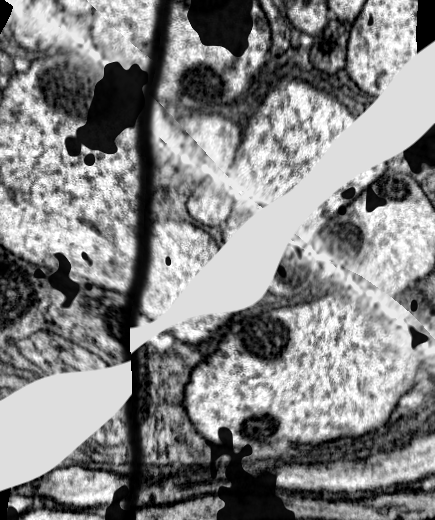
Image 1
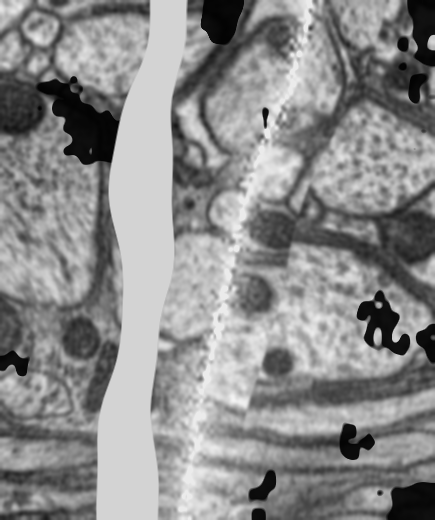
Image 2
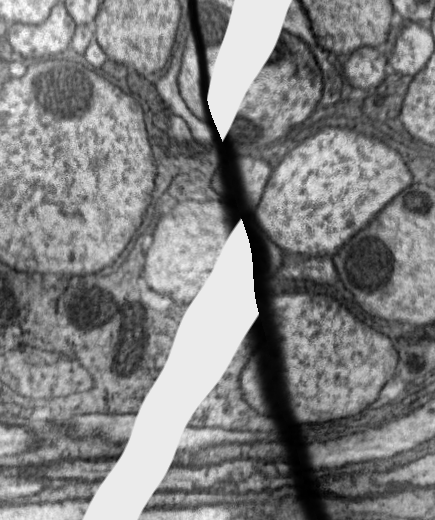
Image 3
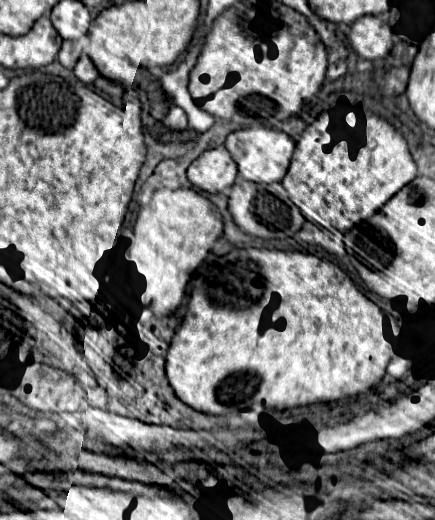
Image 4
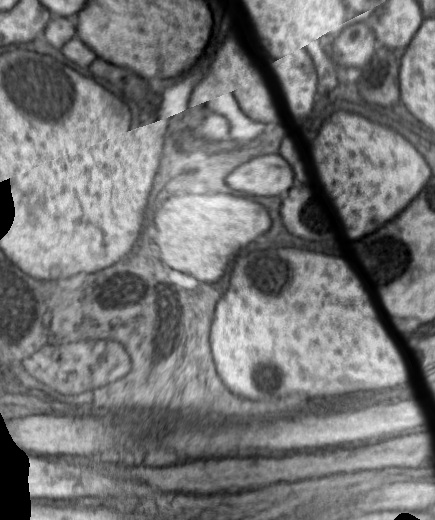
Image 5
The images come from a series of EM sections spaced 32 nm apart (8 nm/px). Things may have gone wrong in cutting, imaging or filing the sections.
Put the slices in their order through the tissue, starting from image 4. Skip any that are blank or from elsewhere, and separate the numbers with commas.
4, 3, 1, 5, 2

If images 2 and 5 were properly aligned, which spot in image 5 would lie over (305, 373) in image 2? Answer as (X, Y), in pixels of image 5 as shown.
(296, 388)

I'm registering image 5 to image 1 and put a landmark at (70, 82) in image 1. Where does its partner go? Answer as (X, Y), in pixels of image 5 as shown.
(33, 80)

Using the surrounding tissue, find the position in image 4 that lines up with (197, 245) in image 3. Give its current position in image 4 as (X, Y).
(166, 242)

